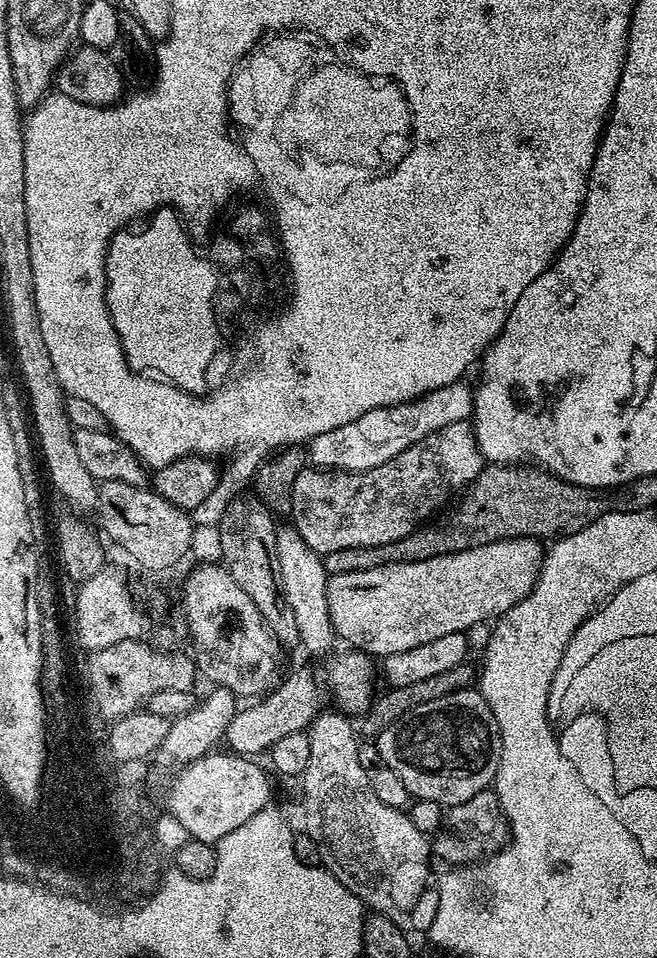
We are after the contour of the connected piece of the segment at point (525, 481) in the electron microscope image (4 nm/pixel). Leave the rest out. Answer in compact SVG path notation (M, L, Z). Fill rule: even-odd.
M489 463L447 511L406 534L406 538L398 538L398 542L386 542L386 546L362 546L332 552L323 557L324 568L330 574L366 570L398 562L422 562L426 558L438 558L442 554L461 552L474 546L486 546L490 542L515 536L569 536L598 519L598 506L598 503L594 503L592 507L587 506L583 488L554 476L547 470L536 466Z

